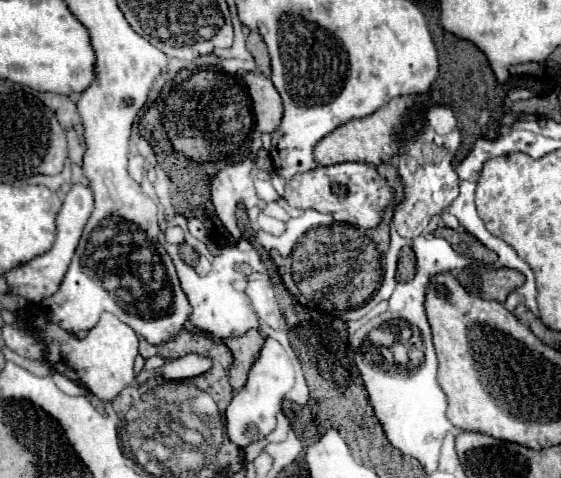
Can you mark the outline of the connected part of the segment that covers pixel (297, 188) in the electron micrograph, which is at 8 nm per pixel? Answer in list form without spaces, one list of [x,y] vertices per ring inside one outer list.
[[[340,163],[294,175],[290,181],[286,181],[284,199],[288,201],[288,205],[298,209],[316,209],[320,213],[330,213],[336,223],[350,223],[362,229],[370,229],[380,223],[384,209],[392,203],[392,191],[378,175],[374,165]]]

